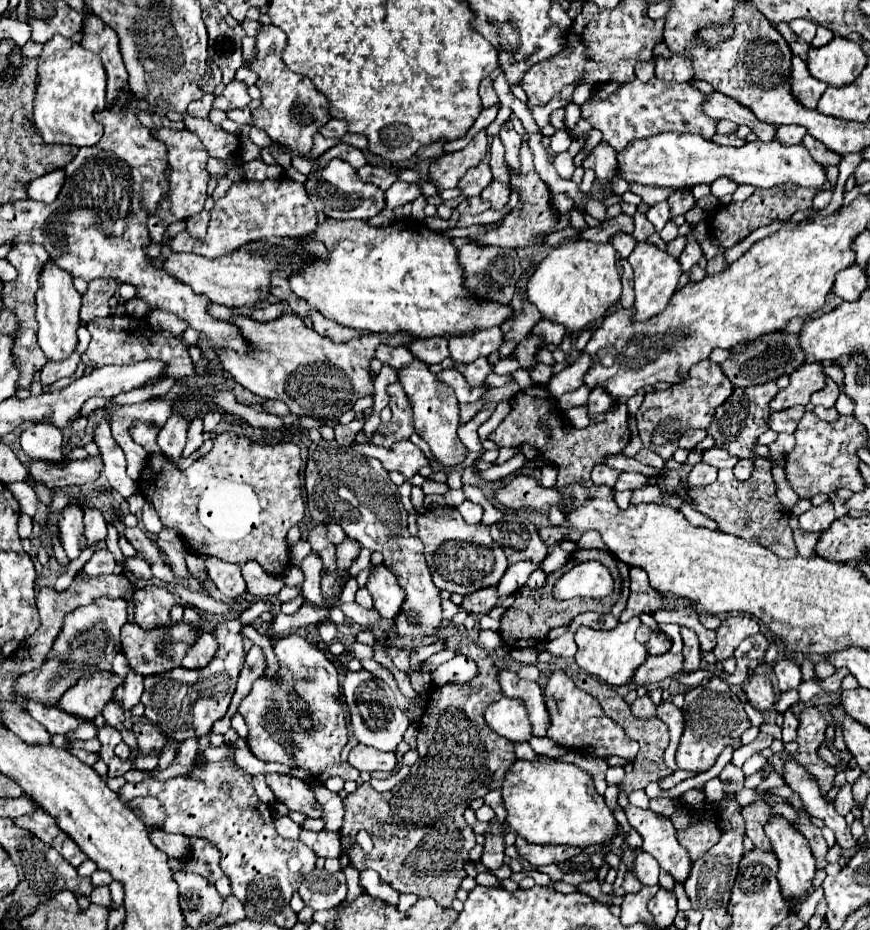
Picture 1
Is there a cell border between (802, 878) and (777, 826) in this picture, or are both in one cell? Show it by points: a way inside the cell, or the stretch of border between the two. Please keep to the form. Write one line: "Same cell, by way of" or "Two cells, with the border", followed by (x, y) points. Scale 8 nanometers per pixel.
Same cell, by way of (802, 877), (785, 839)

